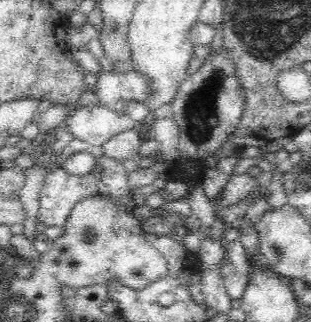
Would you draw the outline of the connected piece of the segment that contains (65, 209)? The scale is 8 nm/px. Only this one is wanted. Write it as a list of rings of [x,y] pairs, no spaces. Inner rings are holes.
[[[62,167],[48,169],[40,191],[38,220],[48,226],[64,226],[76,202],[90,196],[86,176],[70,176]]]

